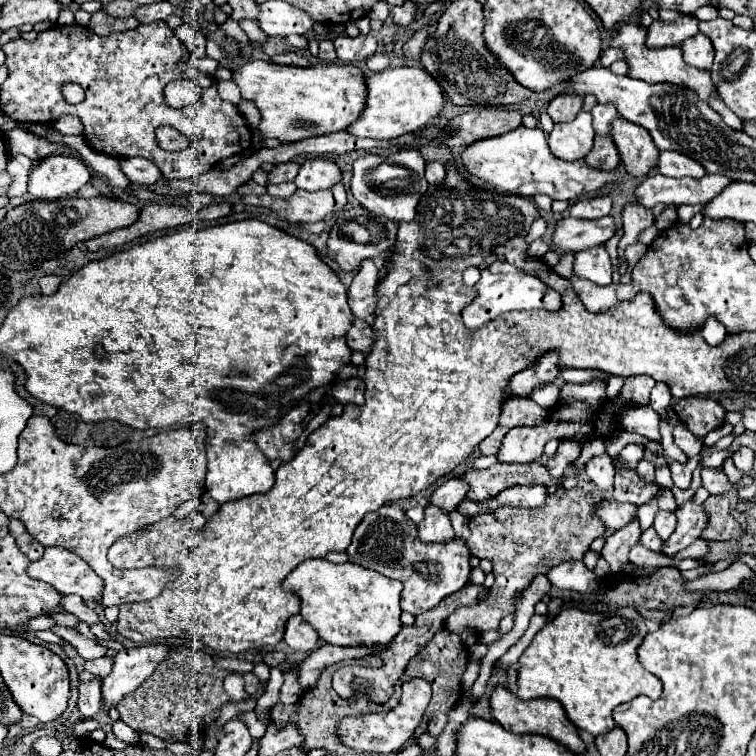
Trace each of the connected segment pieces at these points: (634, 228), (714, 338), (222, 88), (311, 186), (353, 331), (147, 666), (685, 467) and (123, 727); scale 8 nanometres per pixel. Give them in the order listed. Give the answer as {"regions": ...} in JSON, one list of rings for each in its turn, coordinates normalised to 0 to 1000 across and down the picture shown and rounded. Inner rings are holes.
{"regions":[[[[827,270],[827,278],[824,278],[824,302],[827,302],[827,312],[821,315],[819,320],[817,337],[823,343],[819,361],[824,364],[829,357],[829,345],[825,339],[827,325],[832,323],[840,323],[845,317],[845,310],[864,299],[864,283],[858,275],[848,272],[848,270]]],[[[935,421],[933,423],[933,431],[930,431],[930,447],[940,455],[940,458],[948,458],[956,452],[962,437],[959,431],[954,431],[954,426],[948,426],[948,421]]],[[[308,106],[290,108],[290,127],[298,130],[300,135],[316,138],[316,132],[319,132],[319,119],[316,119],[316,114],[313,114]]],[[[427,209],[406,212],[398,220],[398,225],[396,225],[393,235],[390,235],[393,249],[409,251],[409,254],[433,251],[433,249],[440,249],[448,241],[451,241],[451,225],[448,225],[448,220],[443,214],[427,212]]],[[[470,421],[462,439],[459,439],[459,455],[464,463],[475,463],[480,468],[491,466],[491,458],[493,458],[493,431],[491,429],[483,429],[478,426],[478,421]]],[[[192,852],[155,862],[155,868],[149,870],[149,889],[136,899],[136,939],[147,939],[149,934],[155,934],[155,929],[165,918],[176,915],[189,899],[194,899],[210,881],[210,876],[224,870],[224,860],[229,860],[229,854]]],[[[926,601],[918,603],[918,606],[911,606],[906,614],[901,614],[901,611],[888,611],[888,630],[890,630],[890,640],[896,643],[896,646],[911,646],[911,640],[914,640],[914,627],[917,623],[925,616],[929,608],[929,603]]],[[[160,952],[149,955],[148,968],[159,980],[184,981],[184,971],[176,963],[171,963],[165,955],[160,955]]]]}

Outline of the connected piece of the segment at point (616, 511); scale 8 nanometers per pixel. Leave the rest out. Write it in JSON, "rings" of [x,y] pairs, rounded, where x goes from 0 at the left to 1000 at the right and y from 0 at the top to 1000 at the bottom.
{"rings":[[[800,661],[795,667],[790,667],[787,680],[795,683],[795,690],[808,698],[808,701],[819,701],[824,698],[829,690],[835,690],[843,680],[843,669],[837,667],[819,667],[811,661]]]}

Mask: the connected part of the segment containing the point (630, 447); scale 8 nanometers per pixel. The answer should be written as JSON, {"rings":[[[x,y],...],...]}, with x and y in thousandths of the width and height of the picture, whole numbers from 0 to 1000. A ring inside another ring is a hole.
{"rings":[[[829,587],[821,598],[819,598],[819,603],[821,603],[821,611],[824,611],[824,616],[832,616],[832,619],[843,619],[843,611],[851,606],[851,593],[845,590],[845,587]]]}

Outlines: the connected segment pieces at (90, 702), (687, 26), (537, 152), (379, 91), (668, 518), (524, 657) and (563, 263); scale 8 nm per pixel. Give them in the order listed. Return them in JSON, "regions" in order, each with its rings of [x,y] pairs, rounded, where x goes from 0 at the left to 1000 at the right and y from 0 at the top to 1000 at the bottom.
{"regions":[[[[118,899],[104,905],[102,934],[112,950],[120,950],[134,942],[134,899]]],[[[906,21],[893,29],[877,29],[866,26],[858,34],[856,42],[856,58],[858,63],[880,63],[880,61],[898,61],[906,50],[919,48],[922,40],[922,24],[919,21]]],[[[687,167],[663,180],[639,183],[615,193],[607,204],[604,214],[610,222],[665,257],[687,257],[694,262],[705,262],[710,257],[724,257],[731,265],[766,265],[784,251],[798,249],[803,241],[813,238],[811,228],[776,222],[774,214],[747,214],[729,204],[724,193],[721,175],[716,169],[694,169]]],[[[530,87],[530,90],[515,90],[491,98],[485,101],[485,119],[488,127],[485,127],[483,148],[475,153],[470,164],[459,169],[459,175],[478,183],[512,185],[538,175],[549,175],[560,169],[565,161],[581,156],[591,135],[581,108],[567,95],[557,93],[557,87]]],[[[872,675],[869,683],[866,683],[866,690],[864,690],[864,698],[866,698],[866,704],[872,706],[874,714],[882,714],[893,701],[893,690],[896,690],[896,685],[893,685],[890,677]]],[[[747,804],[708,839],[700,857],[689,865],[684,921],[689,926],[739,926],[763,963],[795,974],[811,963],[808,942],[816,931],[832,929],[845,918],[864,926],[874,921],[874,899],[843,873],[843,854],[856,836],[840,804],[827,804],[821,812]]],[[[755,333],[745,336],[742,344],[739,344],[739,349],[731,357],[734,357],[734,362],[739,362],[745,368],[755,368],[758,365],[758,336]]]]}

